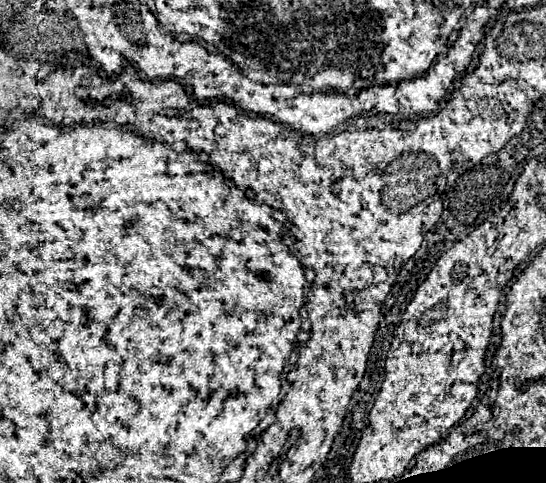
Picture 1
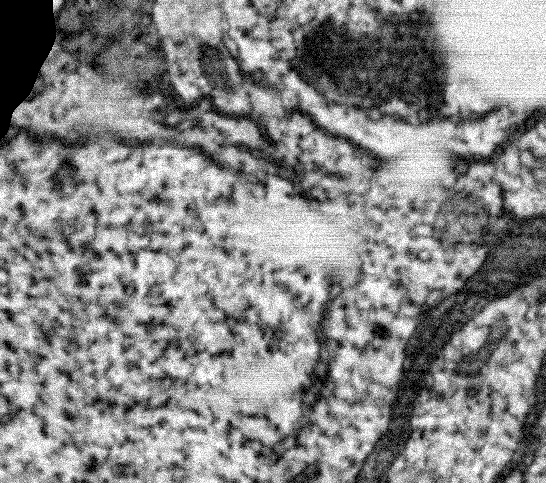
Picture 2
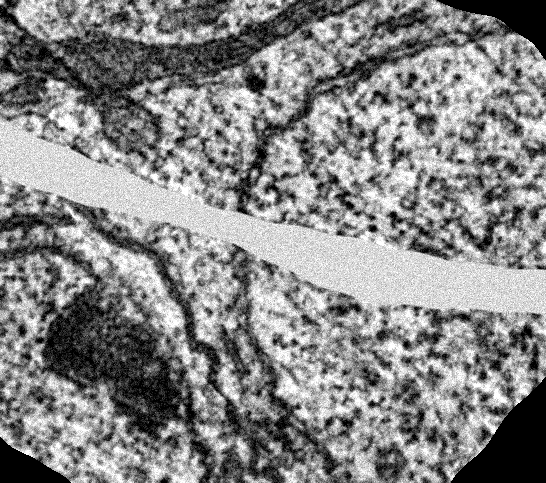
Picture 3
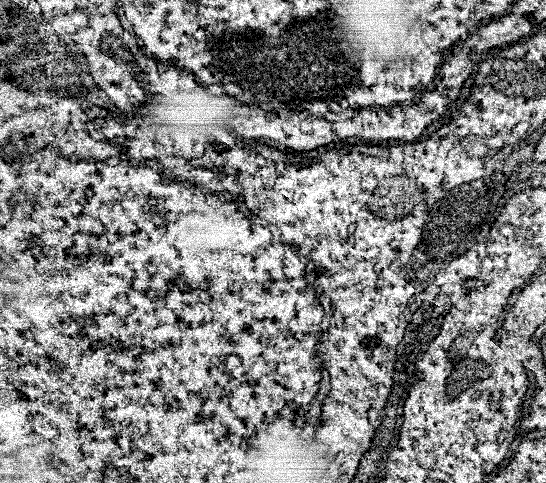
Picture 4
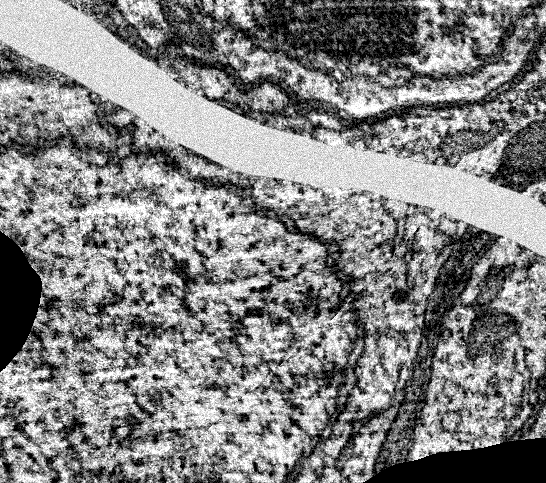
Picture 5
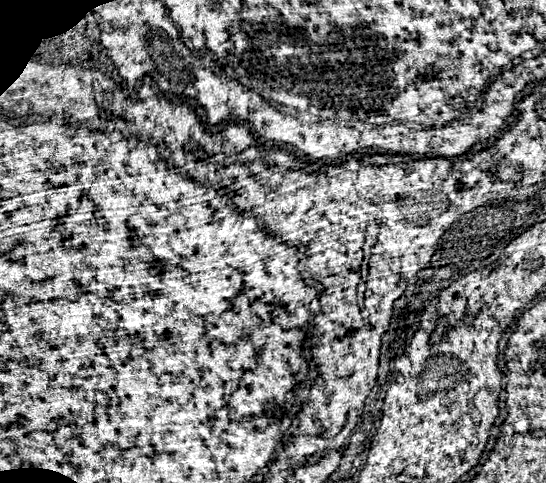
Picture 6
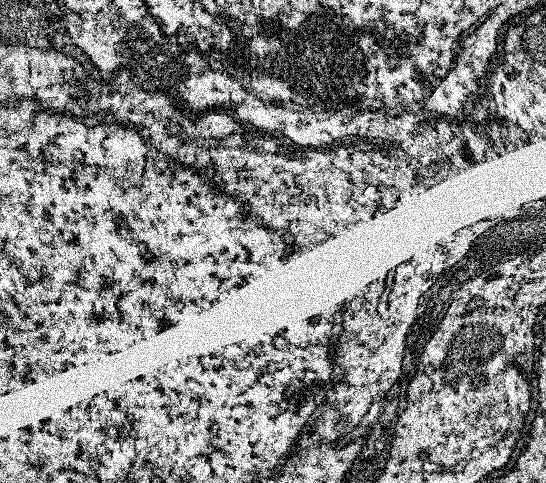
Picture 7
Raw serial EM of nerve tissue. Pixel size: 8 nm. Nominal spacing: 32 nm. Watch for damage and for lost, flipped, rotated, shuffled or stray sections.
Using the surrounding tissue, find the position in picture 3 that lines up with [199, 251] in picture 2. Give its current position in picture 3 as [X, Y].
[332, 326]

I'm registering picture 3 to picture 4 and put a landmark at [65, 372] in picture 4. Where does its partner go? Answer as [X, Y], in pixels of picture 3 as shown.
[480, 319]

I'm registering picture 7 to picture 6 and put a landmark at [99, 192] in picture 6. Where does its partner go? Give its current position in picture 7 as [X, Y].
[80, 177]

